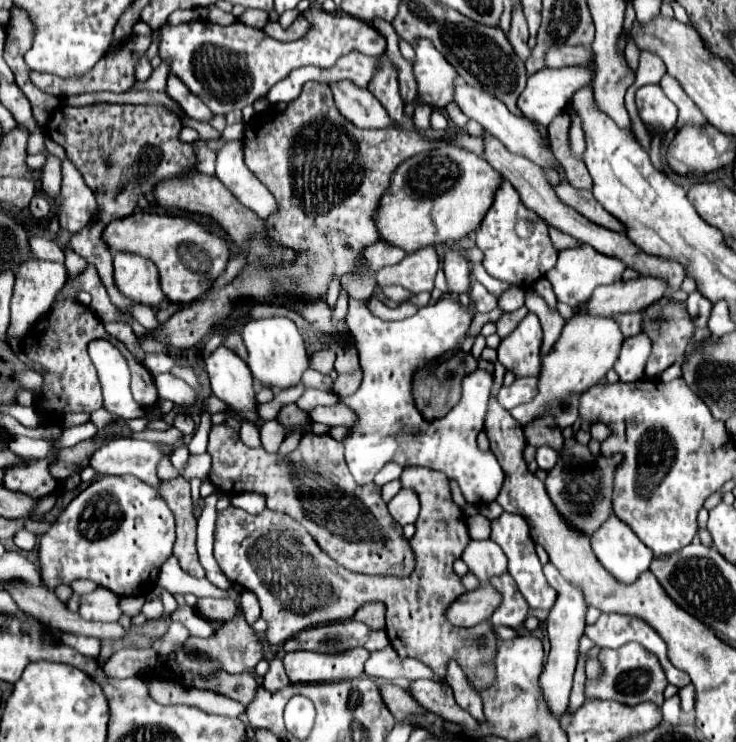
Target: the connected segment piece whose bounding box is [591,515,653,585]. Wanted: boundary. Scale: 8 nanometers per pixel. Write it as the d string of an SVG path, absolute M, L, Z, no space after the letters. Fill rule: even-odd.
M615 515L595 531L591 547L601 565L621 583L633 583L653 561L653 551Z

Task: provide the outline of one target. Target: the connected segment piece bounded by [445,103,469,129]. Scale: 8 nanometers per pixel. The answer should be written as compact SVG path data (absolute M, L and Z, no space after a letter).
M449 103L449 105L445 107L445 115L447 115L449 121L451 121L455 127L459 127L459 129L463 129L465 123L469 121L469 119L461 113L461 109L459 109L455 103Z

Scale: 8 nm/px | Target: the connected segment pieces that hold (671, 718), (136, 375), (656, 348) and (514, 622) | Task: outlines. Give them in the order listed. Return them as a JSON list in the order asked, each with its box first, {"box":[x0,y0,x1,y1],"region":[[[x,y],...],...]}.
[{"box":[661,695,681,723],"region":[[[673,695],[671,699],[665,699],[661,711],[663,711],[663,719],[665,719],[667,723],[679,723],[679,711],[681,711],[681,707],[679,707],[679,697]]]},{"box":[111,339,157,407],"region":[[[111,339],[119,349],[121,353],[125,355],[127,363],[129,363],[129,369],[131,369],[131,393],[133,393],[133,399],[137,399],[141,405],[147,405],[147,407],[153,407],[157,403],[157,387],[155,387],[155,381],[153,381],[153,375],[125,349],[125,345],[121,345],[119,341]]]},{"box":[643,297,695,379],"region":[[[663,297],[659,299],[657,303],[649,305],[645,309],[645,323],[643,323],[643,331],[651,337],[653,341],[653,351],[651,351],[651,357],[647,361],[647,367],[645,367],[645,377],[647,379],[657,379],[661,371],[665,371],[667,367],[671,367],[673,363],[681,361],[687,345],[691,343],[691,337],[693,337],[693,331],[695,331],[695,325],[693,321],[689,319],[687,311],[685,311],[685,303],[675,303],[671,301],[669,297]]]},{"box":[491,573,529,629],"region":[[[505,573],[501,577],[495,577],[491,581],[491,585],[501,593],[503,601],[501,605],[495,609],[495,613],[491,615],[491,621],[495,627],[499,625],[505,625],[505,627],[511,627],[511,629],[517,629],[521,627],[521,623],[525,621],[527,613],[529,613],[529,605],[525,603],[523,595],[517,591],[517,585],[513,583],[511,575]]]}]

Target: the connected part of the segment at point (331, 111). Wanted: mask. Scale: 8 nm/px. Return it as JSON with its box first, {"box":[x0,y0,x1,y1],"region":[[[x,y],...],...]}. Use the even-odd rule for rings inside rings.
{"box":[149,53,441,349],"region":[[[381,53],[377,59],[379,59],[379,63],[381,63],[383,67],[377,69],[377,75],[373,75],[373,79],[369,81],[369,87],[367,87],[367,89],[381,101],[381,105],[385,107],[385,111],[387,111],[389,117],[393,119],[395,127],[389,127],[389,129],[369,129],[369,131],[355,127],[355,125],[353,125],[351,121],[347,121],[347,119],[339,113],[339,109],[335,107],[331,89],[329,89],[327,85],[323,85],[323,83],[313,83],[313,81],[305,83],[305,87],[303,87],[303,91],[301,91],[301,95],[299,95],[297,99],[293,99],[293,101],[289,101],[289,103],[285,103],[285,105],[283,105],[283,103],[277,103],[275,107],[269,105],[265,111],[255,113],[253,119],[245,125],[245,133],[243,133],[245,165],[247,165],[249,171],[271,191],[271,195],[273,195],[275,201],[277,201],[277,213],[273,213],[269,219],[265,219],[265,235],[269,237],[269,241],[277,243],[277,247],[289,247],[289,249],[297,255],[297,263],[293,263],[293,267],[267,267],[267,269],[263,269],[263,267],[249,267],[249,265],[247,265],[247,267],[243,269],[243,273],[241,273],[239,277],[235,277],[231,283],[223,285],[223,287],[217,289],[217,291],[209,291],[203,299],[197,299],[197,301],[185,305],[183,309],[179,309],[173,317],[169,317],[163,325],[159,325],[159,329],[157,329],[155,333],[149,333],[153,339],[157,339],[157,341],[163,343],[163,345],[171,345],[171,347],[175,347],[175,349],[187,349],[187,347],[193,347],[193,345],[201,343],[203,337],[205,337],[213,327],[219,327],[221,323],[225,323],[225,321],[231,317],[235,305],[239,305],[239,303],[243,303],[243,301],[255,301],[255,303],[275,305],[275,301],[267,301],[267,299],[265,299],[263,289],[267,289],[269,293],[273,293],[273,295],[279,299],[277,305],[281,305],[285,297],[289,299],[289,293],[291,293],[291,295],[305,295],[305,299],[317,299],[317,295],[321,295],[321,297],[325,295],[331,276],[335,275],[335,273],[337,273],[339,277],[343,277],[343,275],[359,273],[359,271],[365,271],[365,269],[367,269],[367,263],[365,263],[365,259],[363,259],[363,249],[367,249],[369,245],[373,245],[373,243],[379,241],[379,231],[377,231],[377,225],[375,225],[375,213],[377,213],[375,209],[379,207],[379,201],[381,201],[381,195],[385,193],[385,187],[389,187],[389,179],[391,179],[393,171],[395,171],[405,159],[409,159],[409,157],[413,157],[413,155],[417,155],[417,153],[421,153],[421,151],[425,151],[425,149],[441,147],[439,143],[429,143],[429,139],[421,139],[421,135],[417,135],[417,133],[413,131],[413,117],[409,117],[409,115],[405,113],[405,101],[403,101],[401,93],[399,93],[399,73],[397,73],[397,69],[395,69],[395,65],[391,63],[391,59],[389,59],[387,53]]]}

